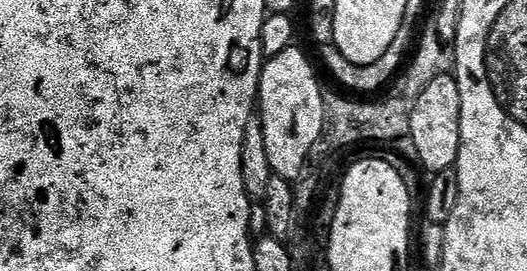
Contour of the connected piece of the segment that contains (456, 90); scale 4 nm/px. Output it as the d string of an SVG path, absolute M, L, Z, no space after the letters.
M453 73L438 76L432 80L418 98L413 99L410 109L411 128L408 140L416 144L416 152L420 152L417 165L437 176L453 171L458 165L462 137L460 136L460 88L457 77Z

